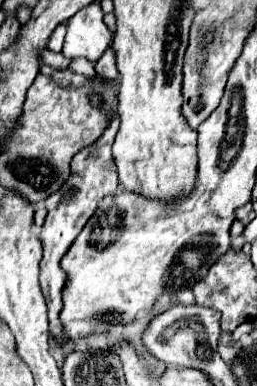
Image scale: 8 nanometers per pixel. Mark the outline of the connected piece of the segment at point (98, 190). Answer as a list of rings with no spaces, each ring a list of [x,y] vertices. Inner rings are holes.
[[[113,119],[109,129],[101,135],[101,139],[95,145],[91,145],[89,149],[81,151],[73,159],[73,167],[71,167],[73,175],[69,177],[69,181],[57,193],[53,193],[45,199],[45,207],[49,209],[49,213],[45,217],[45,223],[43,223],[43,229],[39,235],[39,241],[43,247],[43,259],[39,263],[39,267],[41,267],[39,281],[41,281],[41,291],[43,291],[47,307],[49,307],[49,333],[51,333],[51,339],[57,347],[63,347],[63,343],[69,341],[67,335],[63,333],[63,325],[59,321],[59,313],[63,309],[61,293],[67,283],[67,273],[61,269],[59,261],[69,251],[69,247],[73,245],[73,241],[77,239],[77,235],[81,233],[81,229],[89,221],[89,217],[95,213],[97,203],[105,195],[111,195],[117,191],[117,171],[111,169],[111,167],[115,167],[113,155],[111,155],[111,145],[117,135],[117,129],[119,129],[119,119]]]

